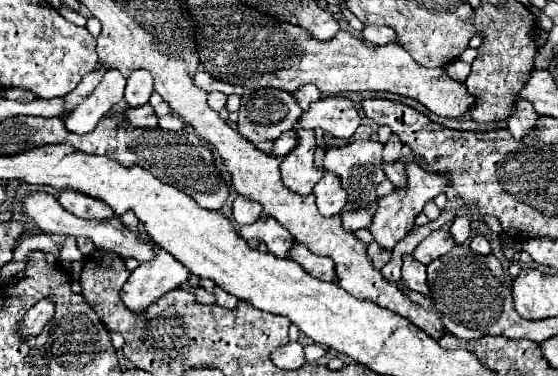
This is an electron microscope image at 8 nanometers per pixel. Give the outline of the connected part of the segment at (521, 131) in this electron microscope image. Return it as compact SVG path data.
M519 100L519 106L515 106L515 114L511 114L511 118L507 118L505 122L507 122L507 130L517 140L521 140L527 134L527 130L535 124L535 120L537 120L537 112L533 110L531 102Z

